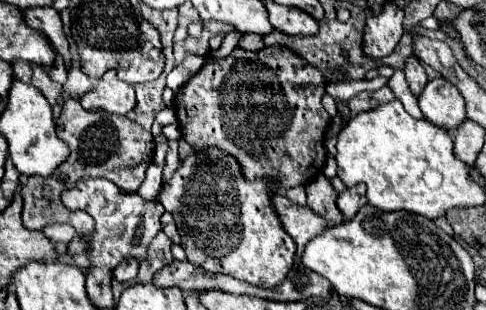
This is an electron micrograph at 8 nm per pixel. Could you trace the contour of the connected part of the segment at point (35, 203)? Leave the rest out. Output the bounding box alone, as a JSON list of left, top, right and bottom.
[22,99,154,237]

